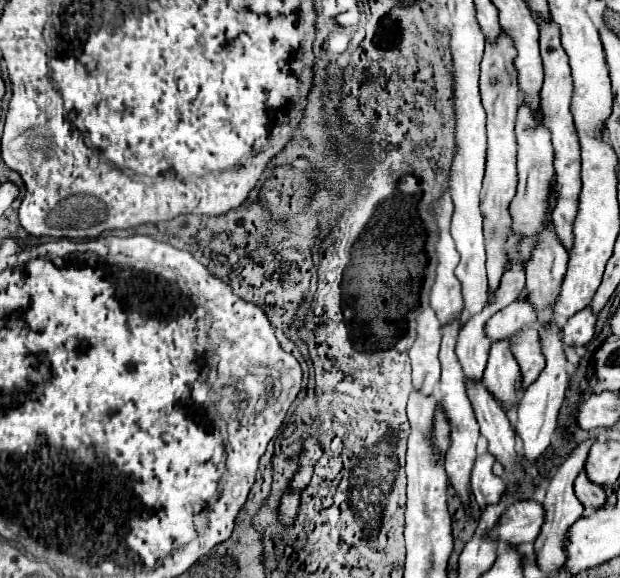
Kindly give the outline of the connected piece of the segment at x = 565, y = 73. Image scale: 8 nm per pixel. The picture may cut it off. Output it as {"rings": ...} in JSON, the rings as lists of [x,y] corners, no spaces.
{"rings":[[[550,21],[540,29],[540,55],[544,63],[544,87],[540,91],[542,97],[542,115],[544,115],[544,127],[552,133],[552,143],[556,151],[556,183],[558,183],[558,199],[552,213],[552,223],[556,225],[556,233],[560,235],[560,241],[568,249],[572,245],[572,217],[576,215],[576,197],[580,193],[580,145],[576,143],[576,129],[572,125],[572,113],[570,113],[570,97],[572,97],[572,77],[568,69],[568,57],[564,57],[564,49],[560,49],[560,33],[556,29],[556,23]]]}

